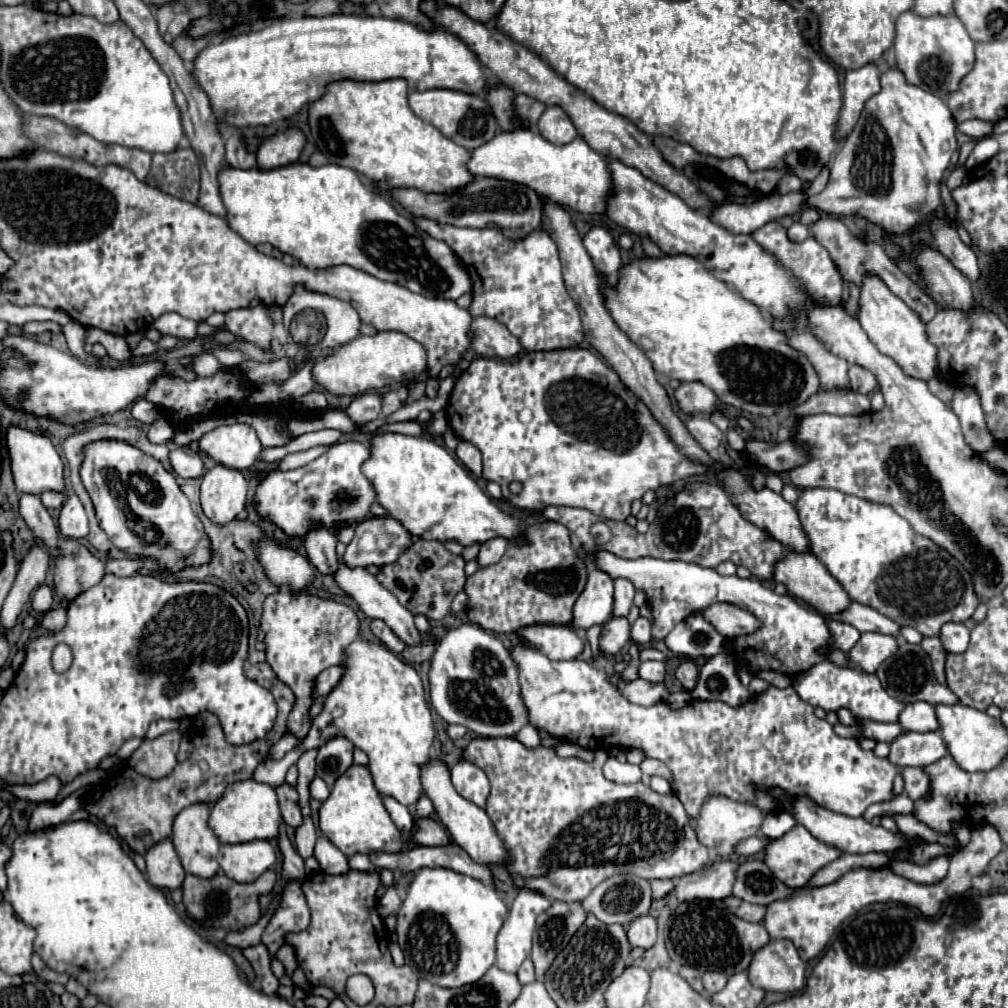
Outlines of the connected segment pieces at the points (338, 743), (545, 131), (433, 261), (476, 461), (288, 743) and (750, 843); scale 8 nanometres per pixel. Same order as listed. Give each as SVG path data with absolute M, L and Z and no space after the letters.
M331 738L319 748L317 754L317 776L329 786L353 764L353 744L347 738Z
M547 106L537 122L537 128L541 136L551 144L569 144L577 136L573 122L559 106Z
M291 164L263 172L225 166L219 174L219 184L229 226L253 246L269 242L309 270L347 264L429 298L457 300L471 292L471 278L451 248L395 212L351 168L337 164L321 168Z
M457 448L457 458L475 474L481 476L481 452L477 448Z
M285 734L281 740L277 740L273 746L271 746L271 752L269 752L269 756L271 758L275 758L275 760L279 760L279 758L283 758L293 746L297 746L297 736L293 736L293 734Z
M755 836L755 838L747 838L743 840L739 846L737 846L737 854L743 854L743 856L751 856L751 854L757 854L763 850L763 846L767 844L769 840L765 840L763 836Z

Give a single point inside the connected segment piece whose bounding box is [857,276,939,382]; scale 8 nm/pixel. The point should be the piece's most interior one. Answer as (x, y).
(897, 331)

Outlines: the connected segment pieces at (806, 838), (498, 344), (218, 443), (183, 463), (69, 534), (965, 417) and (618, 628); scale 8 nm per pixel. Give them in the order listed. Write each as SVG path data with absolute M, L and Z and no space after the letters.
M795 826L791 828L787 834L783 834L781 838L771 840L765 846L765 864L769 866L769 870L789 888L803 888L807 884L807 880L823 866L827 866L829 862L837 860L841 856L841 850L835 846L827 846L825 842L817 840L805 826Z
M483 316L473 318L471 338L475 338L475 342L471 342L471 348L479 356L487 358L497 356L501 360L511 360L523 352L519 338L515 338L507 330L507 326L503 326L493 318L483 318Z
M231 424L203 434L199 438L199 450L227 468L245 470L259 458L261 442L251 426Z
M177 448L171 452L171 464L173 470L181 478L203 478L205 476L205 464L199 456L199 452L191 448Z
M69 494L61 508L59 516L59 534L65 538L81 540L89 534L89 524L87 524L87 514L83 510L83 504L75 494Z
M973 386L957 388L953 402L951 402L951 408L961 420L965 442L975 452L985 452L995 446L995 438L991 438L991 432L987 430L983 408L979 404L979 396Z
M609 618L601 626L601 636L599 636L599 650L603 654L617 654L629 640L629 624L627 618Z

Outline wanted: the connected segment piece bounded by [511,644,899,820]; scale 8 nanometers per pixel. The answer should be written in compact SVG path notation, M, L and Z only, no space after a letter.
M517 644L511 656L515 658L521 672L523 700L527 712L531 714L531 722L535 722L541 730L547 730L549 734L583 748L639 748L647 758L661 760L673 774L671 790L683 802L689 818L693 820L699 818L703 802L711 796L725 796L737 802L753 804L763 814L767 814L779 808L779 802L771 796L773 788L781 788L787 800L809 798L821 808L853 818L859 818L867 806L893 798L893 778L899 774L899 768L887 758L877 758L873 752L861 750L857 740L837 736L831 724L817 718L813 714L813 706L803 702L791 686L783 690L769 686L763 694L753 696L749 702L737 708L725 702L689 700L683 708L673 710L667 702L657 702L653 706L637 706L627 702L615 690L615 686L607 682L605 672L599 672L585 660L575 658L555 662L527 644Z

